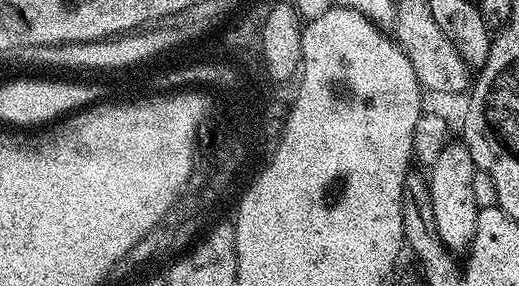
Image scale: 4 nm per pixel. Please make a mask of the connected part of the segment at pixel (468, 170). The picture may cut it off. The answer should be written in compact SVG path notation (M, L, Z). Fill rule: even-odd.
M448 142L437 154L437 162L430 165L429 187L433 202L433 222L437 222L437 234L450 252L463 254L473 242L473 234L477 228L479 207L473 202L473 178L477 169L469 154L466 144Z

